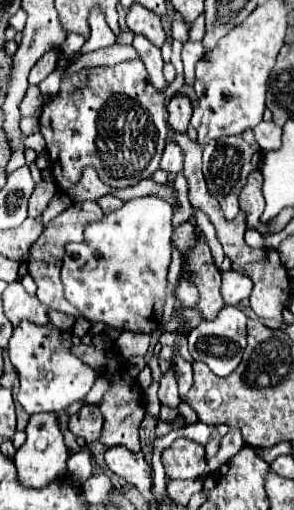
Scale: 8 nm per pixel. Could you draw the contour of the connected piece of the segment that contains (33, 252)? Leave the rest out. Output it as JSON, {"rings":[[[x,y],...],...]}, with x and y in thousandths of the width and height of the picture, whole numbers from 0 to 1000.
{"rings":[[[289,392],[289,396],[262,396],[262,400],[241,400],[228,412],[214,412],[194,427],[180,427],[146,459],[133,463],[133,471],[105,482],[99,490],[99,537],[112,541],[119,557],[126,557],[126,584],[173,608],[201,608],[201,612],[221,612],[221,616],[241,616],[255,624],[269,624],[269,608],[228,592],[228,584],[214,580],[214,557],[207,557],[207,545],[201,545],[201,533],[207,533],[207,514],[214,514],[214,494],[221,494],[221,478],[228,475],[282,475],[282,451],[296,439],[310,435],[330,435],[350,427],[350,416],[337,408],[330,396],[316,392]]]}

